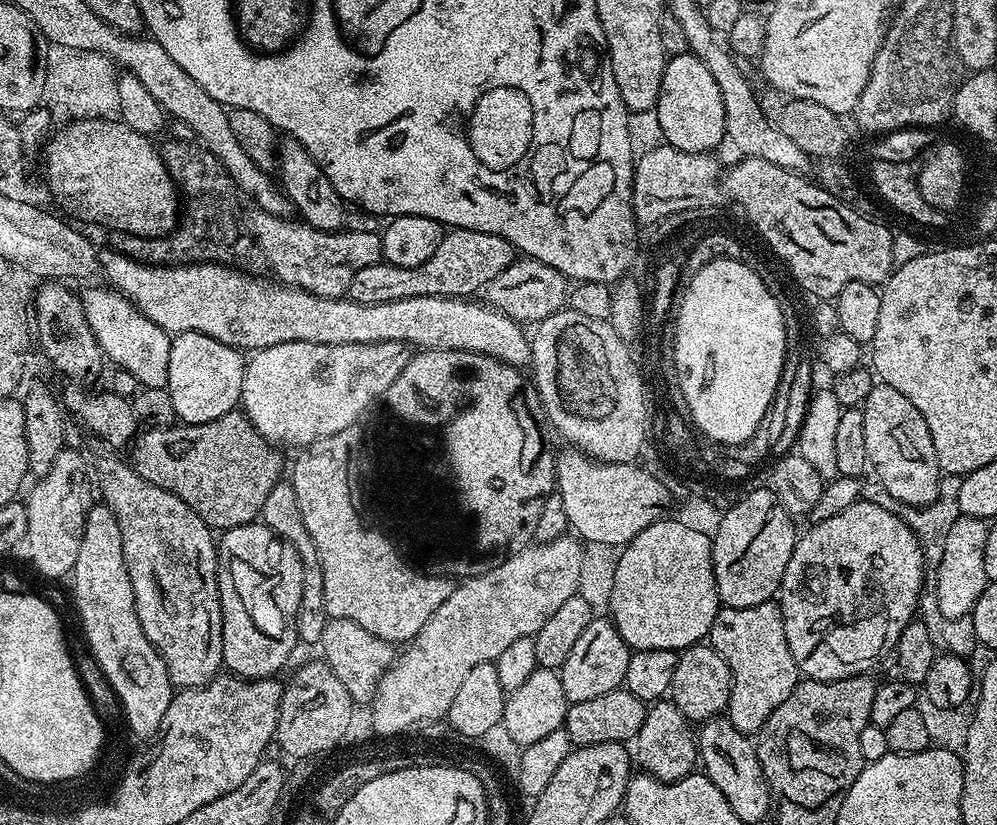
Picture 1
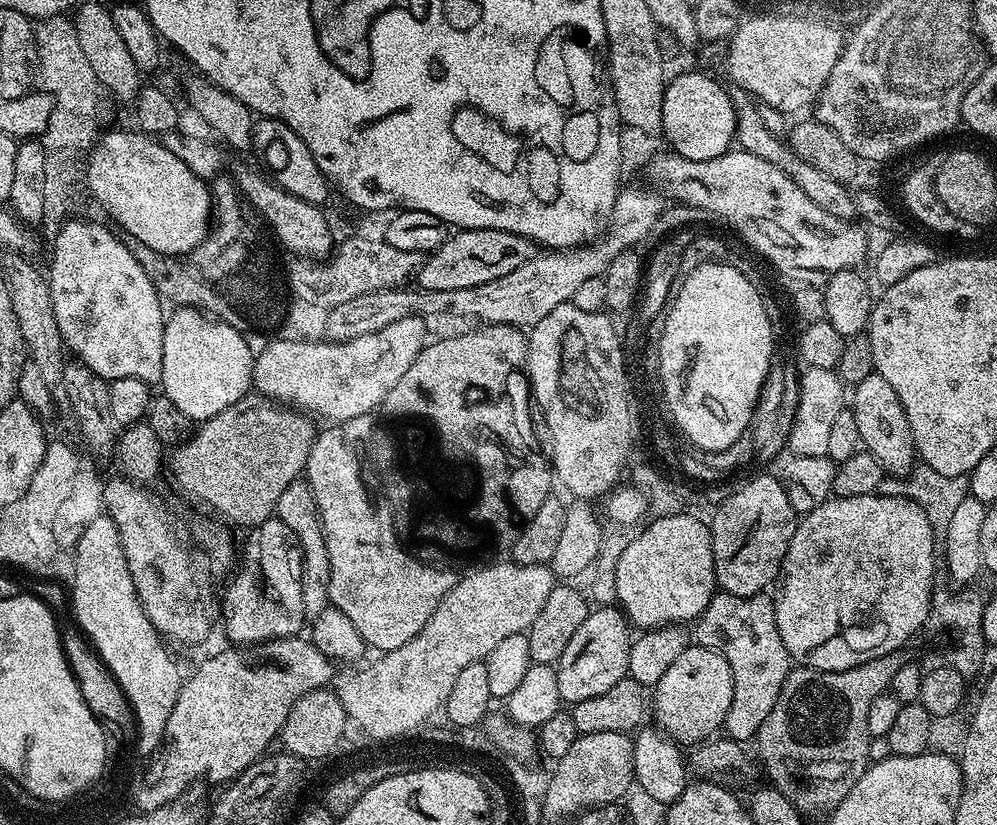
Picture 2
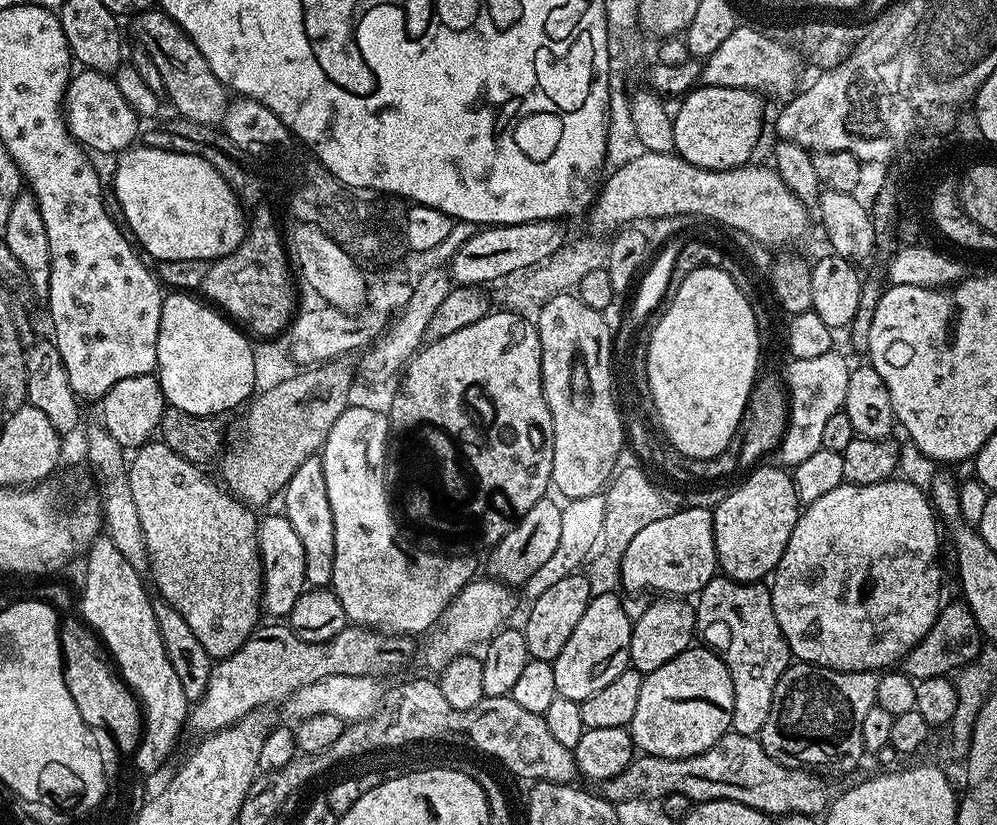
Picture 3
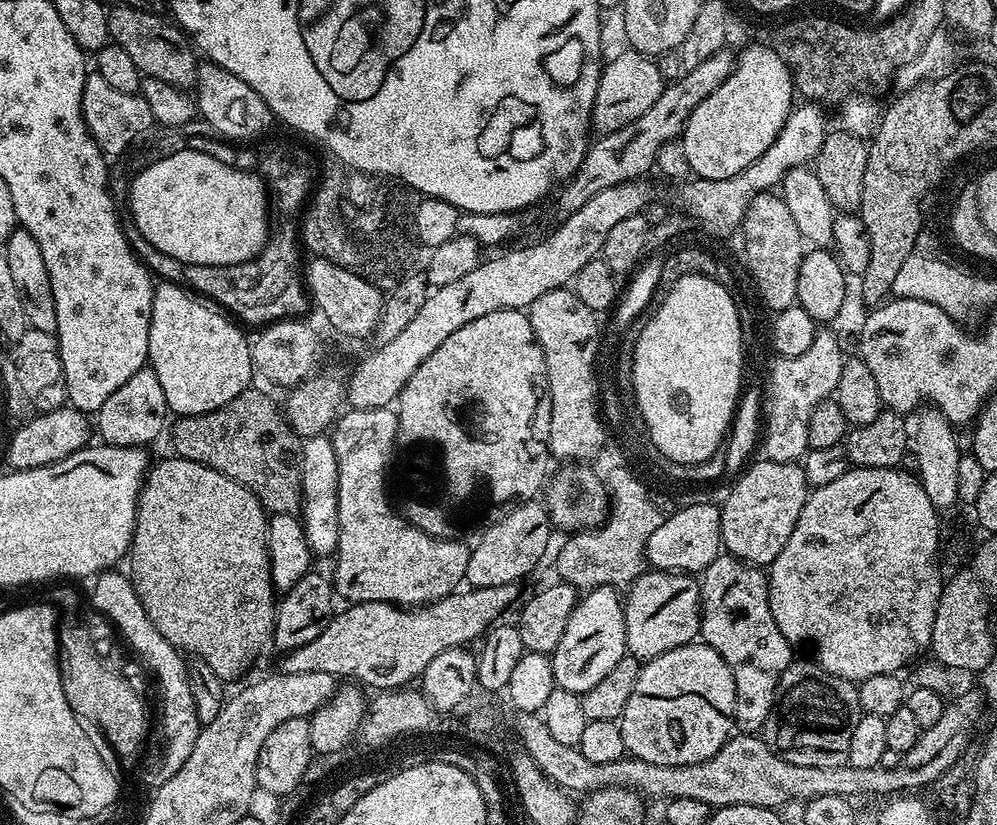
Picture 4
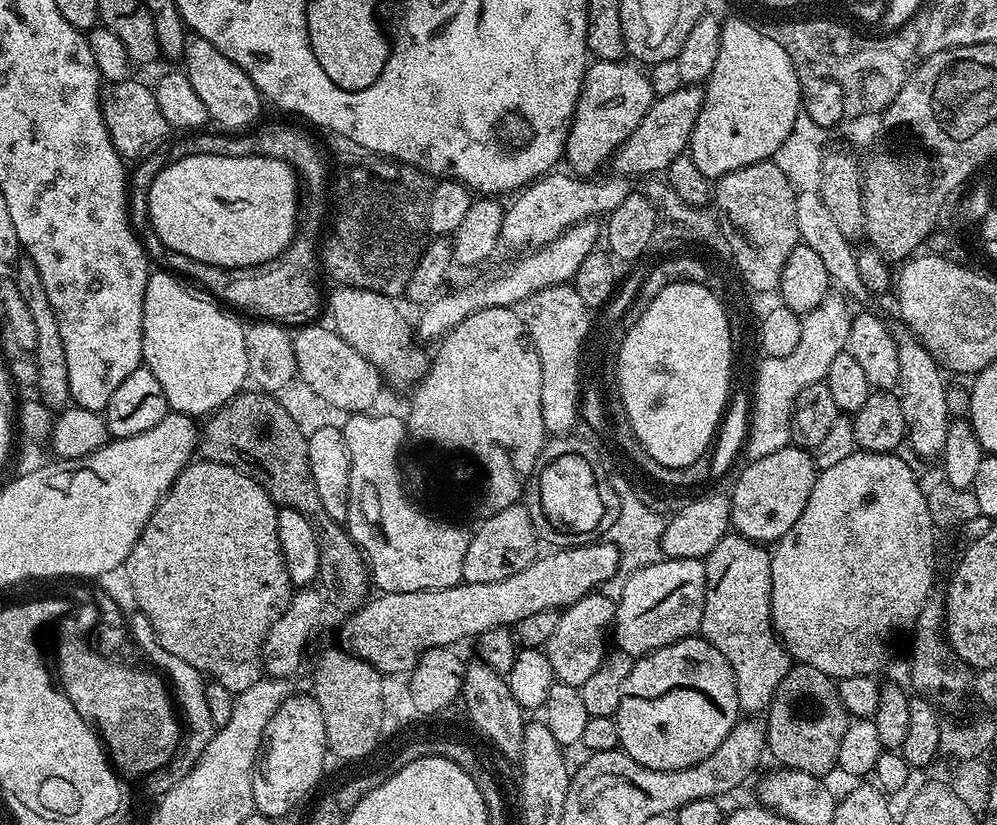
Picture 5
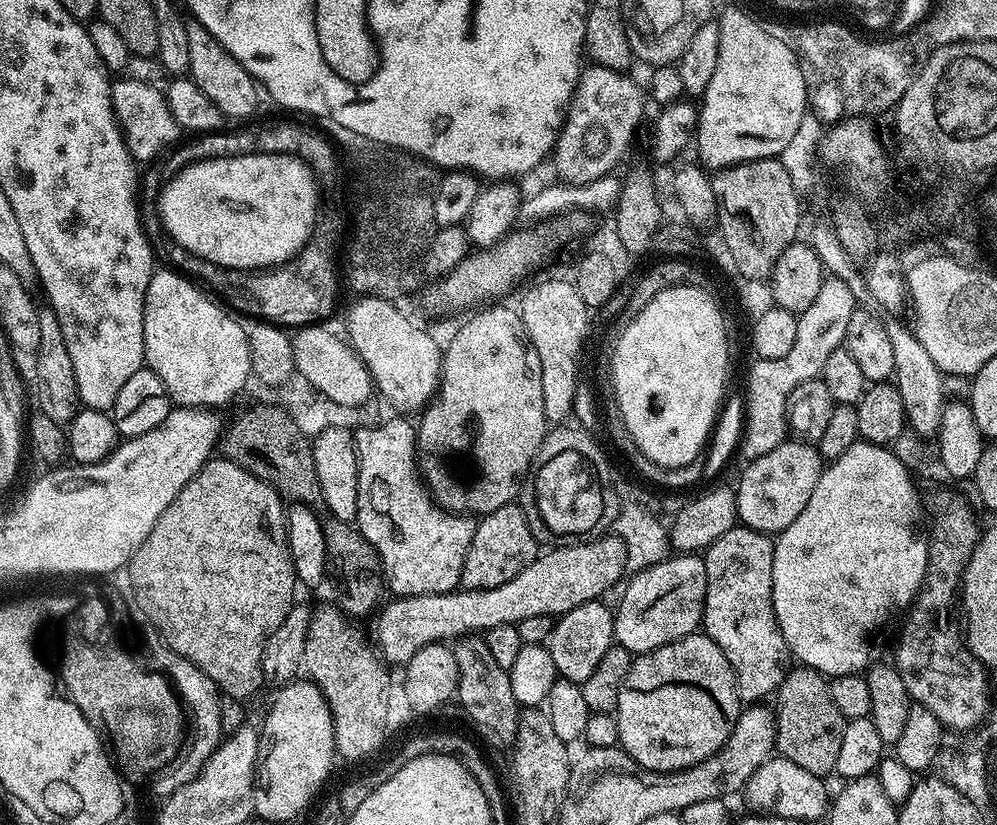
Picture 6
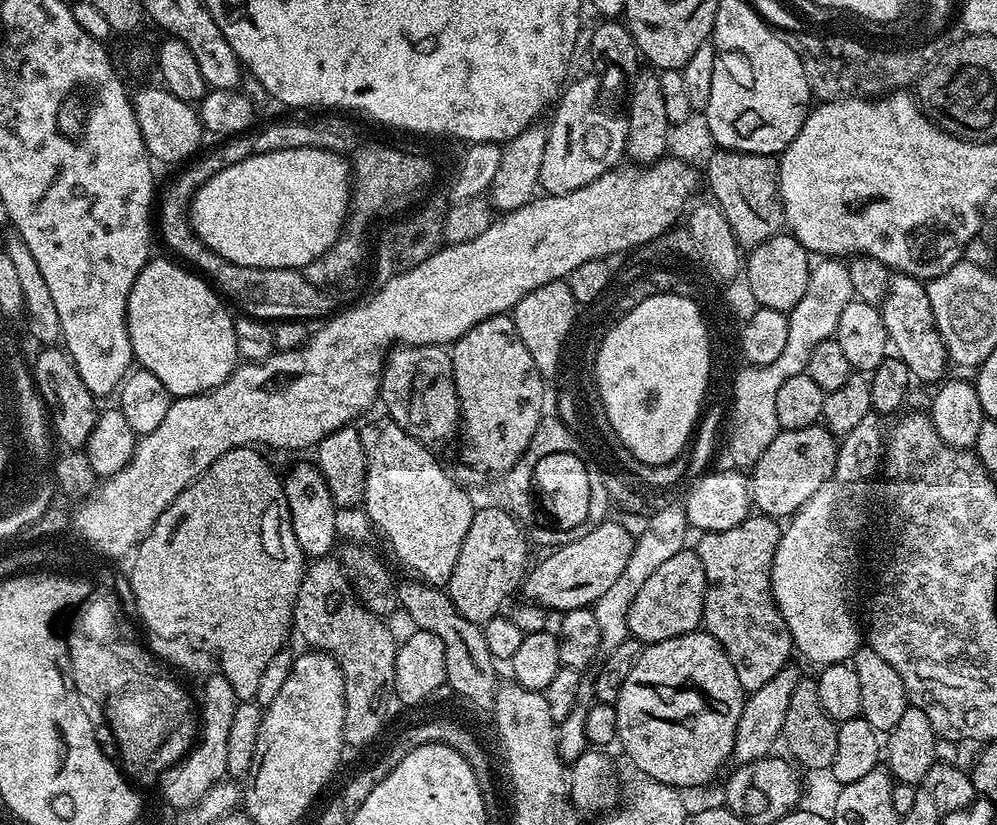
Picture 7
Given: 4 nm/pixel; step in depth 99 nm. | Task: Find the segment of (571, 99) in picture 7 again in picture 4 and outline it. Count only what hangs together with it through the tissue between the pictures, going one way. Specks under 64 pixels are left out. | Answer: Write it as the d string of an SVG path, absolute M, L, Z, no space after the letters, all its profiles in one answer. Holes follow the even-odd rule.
M630 48L603 65L599 78L598 91L592 107L592 125L599 133L616 132L622 126L636 121L654 106L654 102L664 89L666 81L661 76L651 57L633 52Z

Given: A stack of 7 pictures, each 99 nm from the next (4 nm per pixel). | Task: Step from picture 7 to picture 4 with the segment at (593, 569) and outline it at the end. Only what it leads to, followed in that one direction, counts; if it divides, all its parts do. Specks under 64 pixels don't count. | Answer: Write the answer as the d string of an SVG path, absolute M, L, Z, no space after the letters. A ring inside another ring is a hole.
M516 584L490 586L489 588L473 588L457 590L451 596L441 600L433 600L430 604L419 606L401 606L386 602L349 603L345 612L337 611L328 621L322 634L314 638L314 642L306 642L306 646L285 651L284 661L278 665L279 671L290 674L330 674L349 681L361 680L368 684L369 689L404 688L424 675L426 666L430 666L433 658L438 658L442 650L463 648L471 645L471 640L479 641L492 627L494 618L506 610L508 604L517 603Z

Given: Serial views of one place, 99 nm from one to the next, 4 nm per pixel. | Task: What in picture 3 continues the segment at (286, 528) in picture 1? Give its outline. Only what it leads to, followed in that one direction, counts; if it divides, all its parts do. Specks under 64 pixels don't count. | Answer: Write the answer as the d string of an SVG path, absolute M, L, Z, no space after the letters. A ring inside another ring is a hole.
M313 454L305 458L302 466L294 470L290 482L285 486L282 493L284 508L282 514L294 526L298 533L298 539L302 542L302 550L306 553L306 578L313 588L326 588L332 583L334 574L334 514L330 514L330 498L326 495L326 473L319 455Z

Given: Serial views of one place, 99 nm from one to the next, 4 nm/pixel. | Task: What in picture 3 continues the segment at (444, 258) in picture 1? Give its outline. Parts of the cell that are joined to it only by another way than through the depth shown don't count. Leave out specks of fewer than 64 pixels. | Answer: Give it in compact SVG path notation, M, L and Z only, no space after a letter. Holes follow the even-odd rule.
M539 220L483 227L457 250L450 261L451 279L460 286L482 286L484 282L498 282L541 264L564 247L564 226L561 221Z

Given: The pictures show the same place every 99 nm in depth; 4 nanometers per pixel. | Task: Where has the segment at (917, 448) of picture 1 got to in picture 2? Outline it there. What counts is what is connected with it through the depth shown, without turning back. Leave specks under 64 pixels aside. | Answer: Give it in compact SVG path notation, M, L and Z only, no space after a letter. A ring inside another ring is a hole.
M872 371L851 389L850 407L858 422L861 445L877 459L885 473L903 477L911 472L918 460L916 443L910 422L906 418L906 410L902 410L902 402L898 402L898 394L894 394L894 386L890 386L890 382L886 382L886 378L882 378L876 371Z

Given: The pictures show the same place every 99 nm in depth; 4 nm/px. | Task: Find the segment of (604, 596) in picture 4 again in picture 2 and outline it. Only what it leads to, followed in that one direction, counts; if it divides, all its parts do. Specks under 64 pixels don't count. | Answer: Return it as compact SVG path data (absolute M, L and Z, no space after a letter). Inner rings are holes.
M596 606L589 611L586 622L578 626L562 658L554 665L558 674L558 694L565 705L582 702L582 698L595 698L610 690L614 682L628 676L628 659L632 649L628 628L629 621L619 607Z

